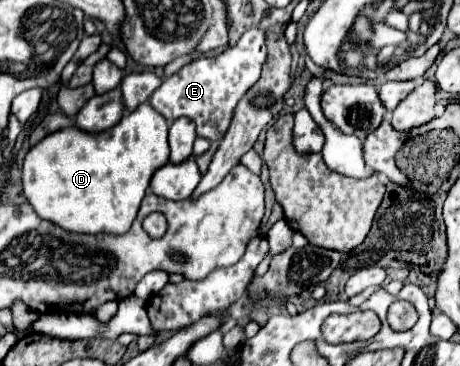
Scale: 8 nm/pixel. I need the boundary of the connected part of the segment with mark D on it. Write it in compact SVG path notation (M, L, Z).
M142 104L134 112L122 116L122 120L114 128L100 134L88 134L72 126L52 132L50 136L34 144L28 150L22 168L24 196L34 212L38 212L38 216L50 220L52 224L58 224L68 232L124 234L130 230L140 202L146 196L152 172L168 162L168 152L168 122L158 112L154 112L152 106Z

